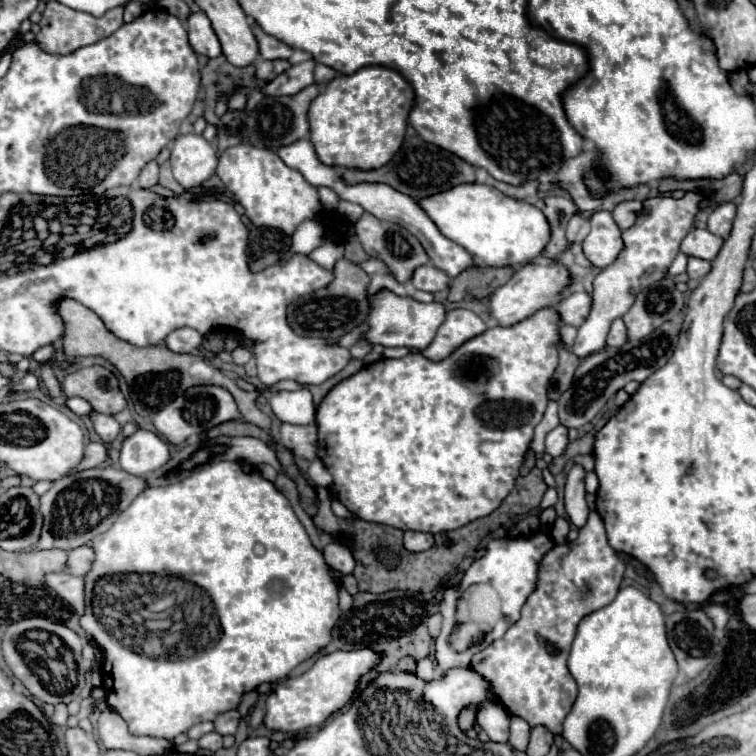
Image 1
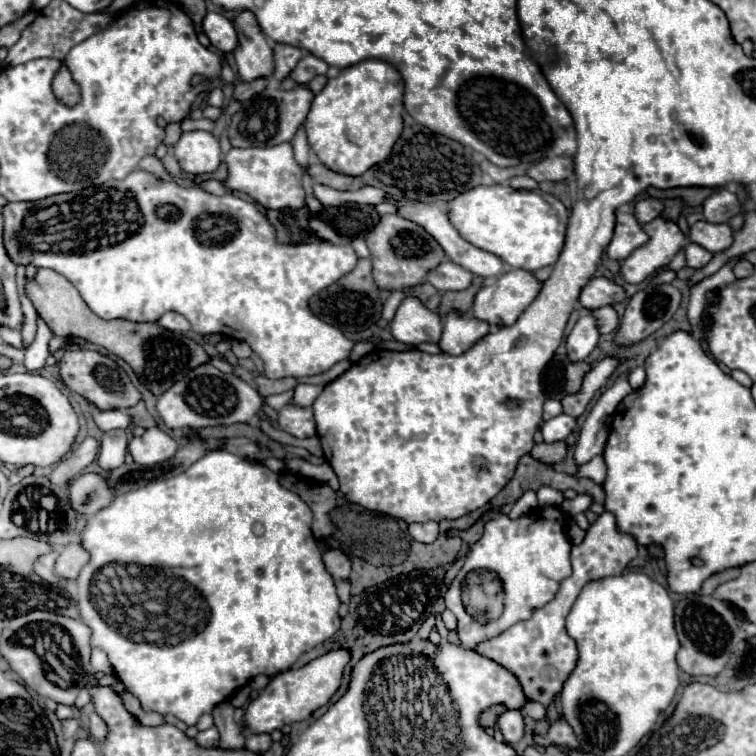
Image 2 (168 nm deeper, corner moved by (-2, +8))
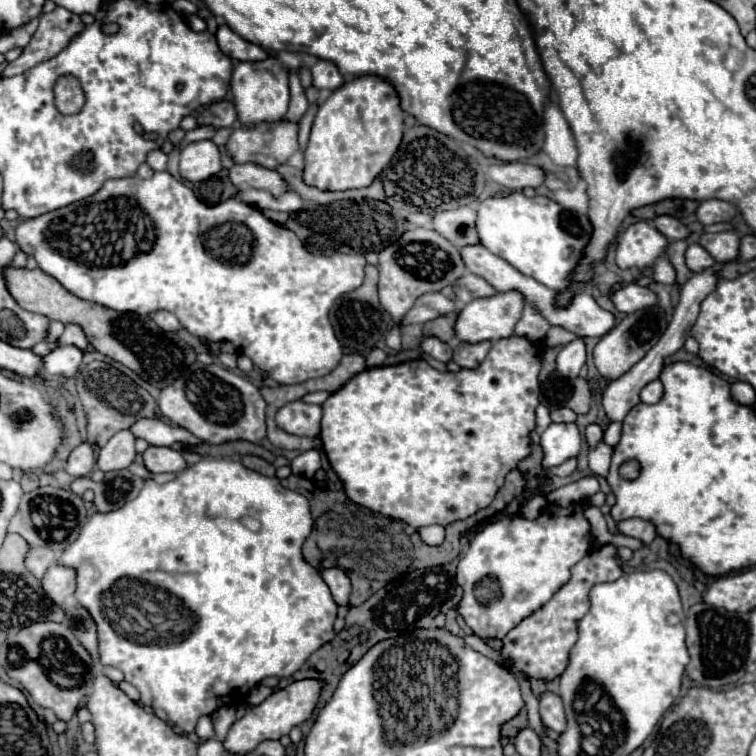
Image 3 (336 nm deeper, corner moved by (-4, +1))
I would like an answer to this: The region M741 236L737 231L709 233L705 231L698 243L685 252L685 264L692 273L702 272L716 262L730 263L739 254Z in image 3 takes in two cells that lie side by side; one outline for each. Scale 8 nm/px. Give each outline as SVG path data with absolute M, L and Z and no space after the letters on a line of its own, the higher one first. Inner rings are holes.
M705 231L697 244L710 253L716 262L730 263L739 254L741 236L737 231L709 233Z
M691 244L685 252L685 264L692 273L702 272L707 270L716 260L710 256L710 253L702 248L700 244Z

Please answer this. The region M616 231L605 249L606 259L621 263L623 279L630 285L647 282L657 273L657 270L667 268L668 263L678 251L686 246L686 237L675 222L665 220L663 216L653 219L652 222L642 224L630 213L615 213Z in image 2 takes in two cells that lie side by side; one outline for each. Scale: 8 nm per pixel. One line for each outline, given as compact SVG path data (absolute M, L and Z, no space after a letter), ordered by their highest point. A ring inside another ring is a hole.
M615 213L616 231L610 240L610 244L605 249L606 259L618 262L625 261L635 249L645 245L649 241L649 236L642 224L630 213Z
M663 216L643 225L649 241L621 261L623 279L630 285L647 282L657 270L667 268L678 251L686 246L686 237L675 222Z

